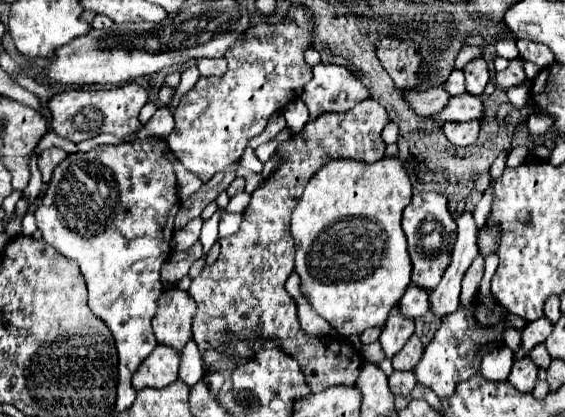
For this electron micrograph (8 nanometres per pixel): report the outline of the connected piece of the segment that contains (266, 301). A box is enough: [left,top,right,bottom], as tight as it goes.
[188,99,390,393]

